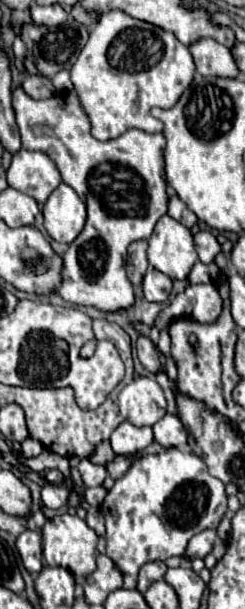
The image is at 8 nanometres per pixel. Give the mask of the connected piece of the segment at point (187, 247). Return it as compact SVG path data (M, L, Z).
M162 216L148 240L148 262L168 274L172 280L186 280L192 266L196 264L196 248L192 232L170 218Z

